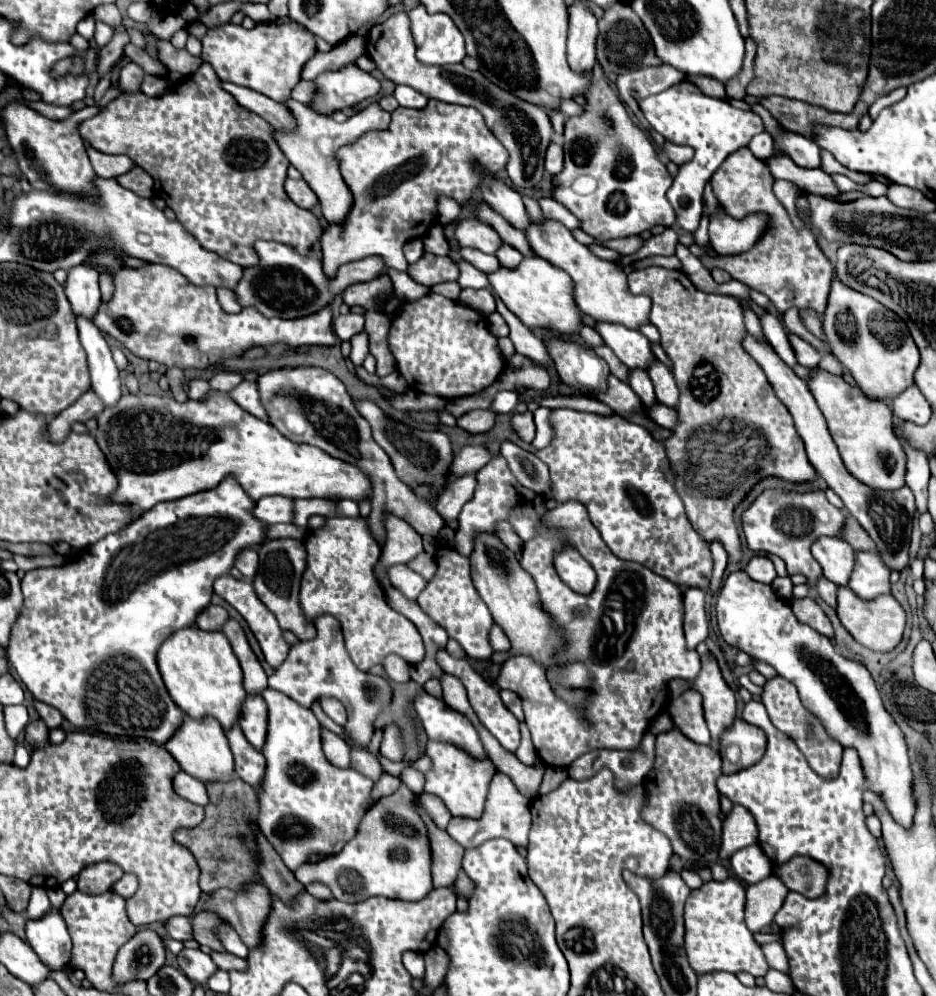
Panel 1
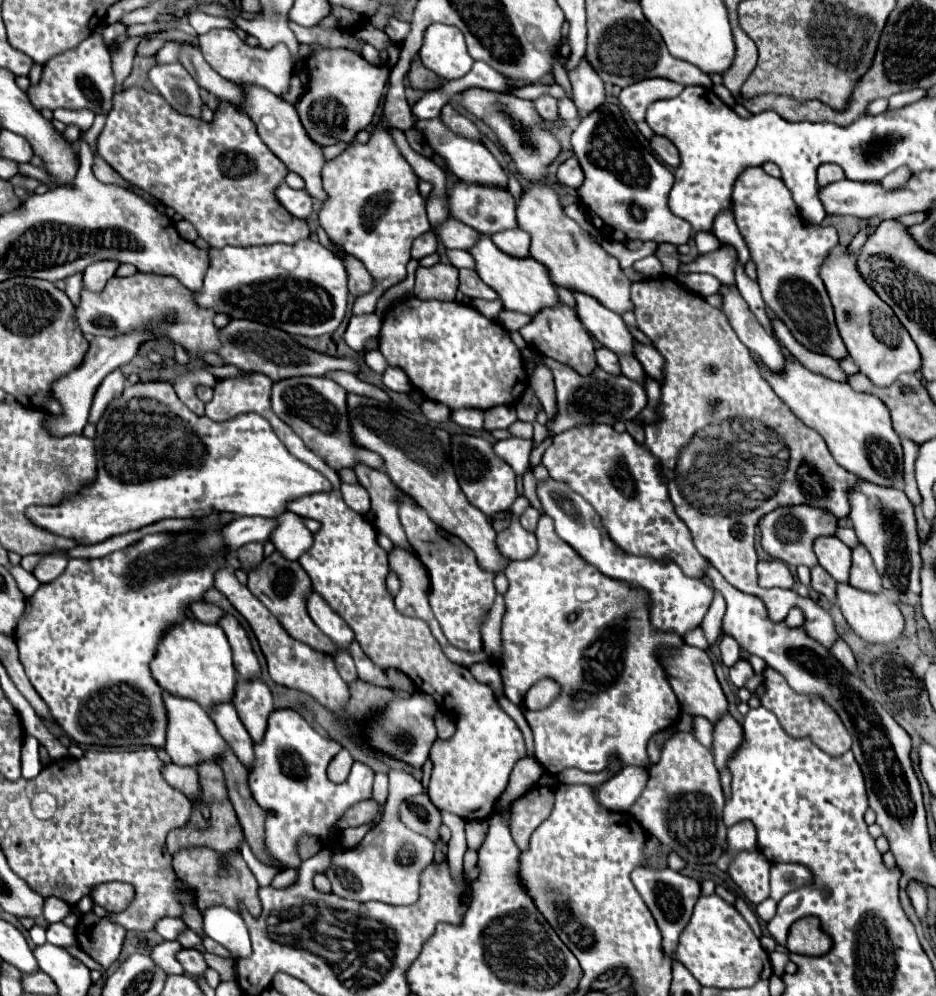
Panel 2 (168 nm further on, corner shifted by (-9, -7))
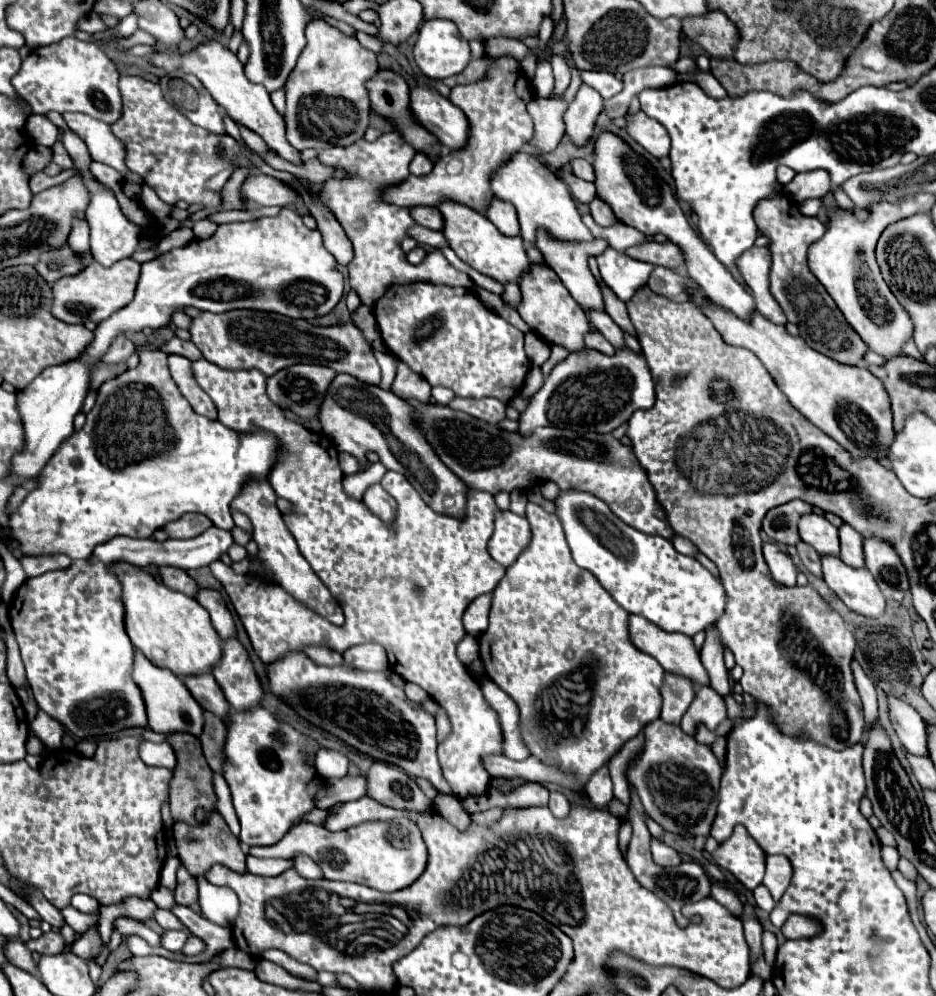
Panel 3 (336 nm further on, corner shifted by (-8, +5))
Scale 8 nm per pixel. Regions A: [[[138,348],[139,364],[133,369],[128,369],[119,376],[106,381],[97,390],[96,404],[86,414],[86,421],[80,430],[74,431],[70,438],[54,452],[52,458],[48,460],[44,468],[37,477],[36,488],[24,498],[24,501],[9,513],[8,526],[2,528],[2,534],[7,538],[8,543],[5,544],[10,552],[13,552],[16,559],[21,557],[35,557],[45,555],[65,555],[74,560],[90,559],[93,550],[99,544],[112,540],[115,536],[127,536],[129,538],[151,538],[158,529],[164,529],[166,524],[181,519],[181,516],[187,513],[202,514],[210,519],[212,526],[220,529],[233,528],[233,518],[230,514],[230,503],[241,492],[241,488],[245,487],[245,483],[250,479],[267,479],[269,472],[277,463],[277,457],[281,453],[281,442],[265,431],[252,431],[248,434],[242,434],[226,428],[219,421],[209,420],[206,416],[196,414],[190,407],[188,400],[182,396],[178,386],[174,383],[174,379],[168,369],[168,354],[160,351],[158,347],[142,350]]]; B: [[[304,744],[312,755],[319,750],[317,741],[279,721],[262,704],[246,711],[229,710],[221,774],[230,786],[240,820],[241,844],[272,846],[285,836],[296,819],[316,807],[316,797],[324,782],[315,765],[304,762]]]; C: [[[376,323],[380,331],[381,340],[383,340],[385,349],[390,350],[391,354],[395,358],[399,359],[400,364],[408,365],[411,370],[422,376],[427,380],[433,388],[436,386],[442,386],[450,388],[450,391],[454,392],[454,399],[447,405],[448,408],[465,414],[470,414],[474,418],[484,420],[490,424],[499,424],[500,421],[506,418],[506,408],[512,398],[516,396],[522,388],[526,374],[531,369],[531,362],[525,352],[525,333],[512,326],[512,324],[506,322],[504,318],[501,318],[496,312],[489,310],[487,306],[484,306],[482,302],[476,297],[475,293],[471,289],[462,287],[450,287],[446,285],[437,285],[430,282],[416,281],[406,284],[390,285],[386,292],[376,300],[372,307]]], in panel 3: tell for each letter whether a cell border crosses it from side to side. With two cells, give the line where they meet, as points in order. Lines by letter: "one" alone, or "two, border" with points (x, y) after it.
A: one
B: one
C: two, border (455, 396), (458, 395), (466, 398), (491, 396), (506, 405)

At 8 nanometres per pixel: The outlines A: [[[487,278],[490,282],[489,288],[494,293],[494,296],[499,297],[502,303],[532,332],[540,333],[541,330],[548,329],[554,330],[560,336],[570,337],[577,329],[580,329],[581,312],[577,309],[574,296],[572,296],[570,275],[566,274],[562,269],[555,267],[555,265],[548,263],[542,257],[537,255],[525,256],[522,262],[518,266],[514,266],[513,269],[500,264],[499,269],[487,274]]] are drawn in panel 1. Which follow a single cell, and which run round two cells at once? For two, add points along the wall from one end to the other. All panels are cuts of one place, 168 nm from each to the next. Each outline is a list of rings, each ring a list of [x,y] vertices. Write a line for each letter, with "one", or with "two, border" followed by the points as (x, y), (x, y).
A: one

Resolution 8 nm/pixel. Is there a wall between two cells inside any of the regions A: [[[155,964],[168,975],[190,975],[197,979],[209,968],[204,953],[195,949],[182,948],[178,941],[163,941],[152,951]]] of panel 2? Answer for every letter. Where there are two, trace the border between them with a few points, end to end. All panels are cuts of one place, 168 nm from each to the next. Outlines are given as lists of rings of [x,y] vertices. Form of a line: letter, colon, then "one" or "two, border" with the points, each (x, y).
A: two, border (182, 949), (176, 954), (175, 958), (185, 973)

